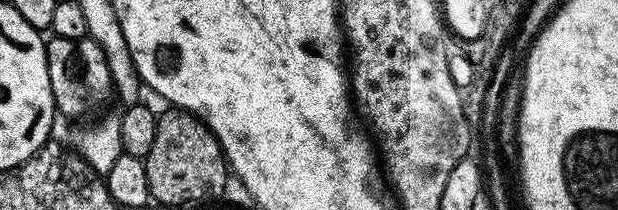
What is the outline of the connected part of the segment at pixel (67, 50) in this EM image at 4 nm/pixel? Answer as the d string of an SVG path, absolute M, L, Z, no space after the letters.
M91 37L82 39L47 40L48 72L50 89L54 93L57 112L68 119L84 119L95 111L100 111L114 99L112 74L108 68L108 58Z

